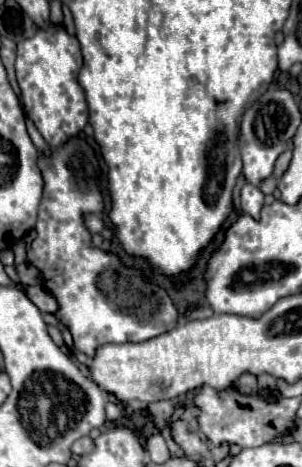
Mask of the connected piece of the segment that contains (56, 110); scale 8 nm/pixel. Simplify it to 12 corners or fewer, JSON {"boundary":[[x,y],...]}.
{"boundary":[[75,36],[17,44],[25,108],[49,146],[87,124]]}

